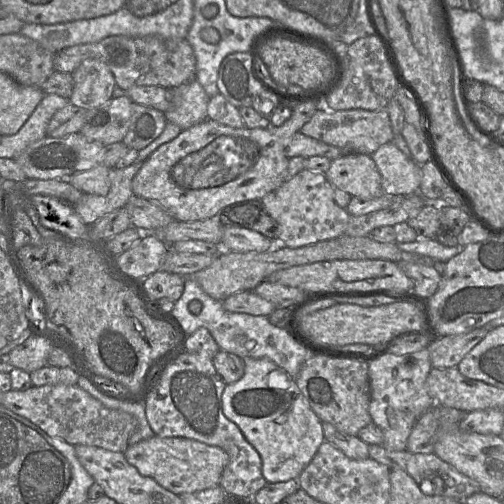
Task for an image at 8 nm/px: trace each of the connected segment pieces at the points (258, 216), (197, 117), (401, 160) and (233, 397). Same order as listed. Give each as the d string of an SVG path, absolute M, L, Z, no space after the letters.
M250 199L233 203L220 210L216 219L222 226L245 228L256 231L277 243L278 226L267 213L261 199Z
M195 79L171 90L171 107L164 112L167 122L181 130L205 121L210 96Z
M392 142L381 145L371 157L381 175L383 193L394 196L418 193L421 164L406 158Z
M243 358L243 376L227 384L222 393L224 415L241 430L245 439L261 457L262 475L267 483L298 479L325 441L322 421L311 410L294 379L288 376L289 387L275 389L268 384L268 374L281 369L269 358Z

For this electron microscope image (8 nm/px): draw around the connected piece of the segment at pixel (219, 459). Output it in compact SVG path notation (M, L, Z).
M157 435L128 445L124 456L141 475L154 479L160 486L178 496L219 486L222 472L229 462L228 454L220 447L189 438L163 438Z

